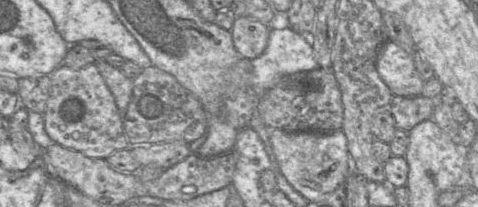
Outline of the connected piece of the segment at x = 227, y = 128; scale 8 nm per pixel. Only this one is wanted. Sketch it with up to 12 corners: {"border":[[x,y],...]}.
{"border":[[208,115],[202,157],[234,148],[238,130],[220,115]]}

